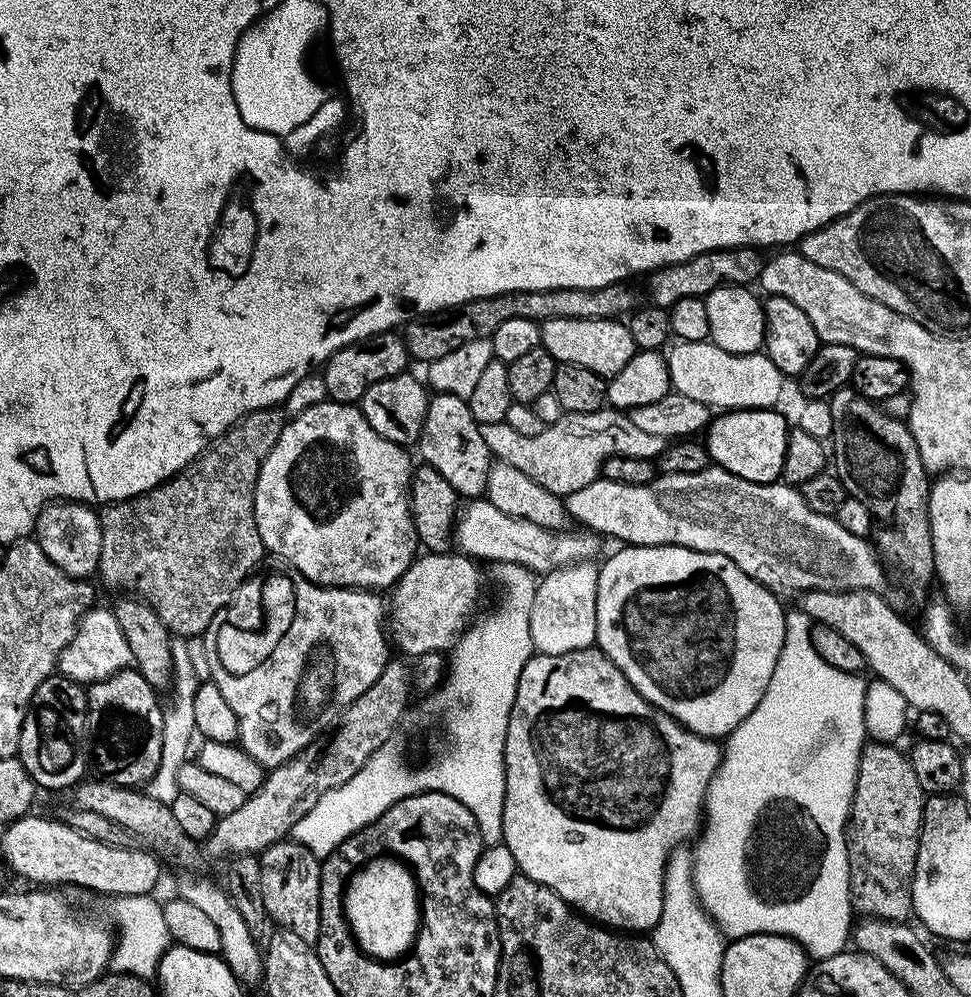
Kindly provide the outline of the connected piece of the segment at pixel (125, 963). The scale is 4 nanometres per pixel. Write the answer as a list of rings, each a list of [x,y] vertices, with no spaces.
[[[155,895],[118,896],[111,901],[112,920],[116,923],[118,935],[114,940],[112,950],[113,972],[129,972],[132,976],[152,978],[157,975],[160,959],[170,947],[170,937],[166,930],[166,918],[161,901],[156,901]]]

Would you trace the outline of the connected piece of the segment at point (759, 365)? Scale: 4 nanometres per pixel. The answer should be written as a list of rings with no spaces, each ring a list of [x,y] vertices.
[[[676,342],[666,359],[672,387],[677,392],[707,404],[713,410],[776,408],[784,392],[784,377],[763,351],[730,354],[711,342]]]

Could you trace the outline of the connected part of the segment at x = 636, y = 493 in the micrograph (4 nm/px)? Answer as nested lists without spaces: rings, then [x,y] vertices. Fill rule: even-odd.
[[[709,466],[702,469],[700,473],[660,474],[657,475],[655,480],[651,480],[645,484],[610,482],[603,478],[597,478],[594,482],[590,482],[590,486],[582,486],[582,490],[574,490],[574,494],[563,497],[563,501],[565,513],[571,519],[573,516],[580,523],[577,525],[580,525],[589,532],[597,533],[604,538],[613,536],[616,540],[624,540],[620,542],[628,546],[643,546],[645,548],[675,546],[678,548],[692,548],[696,552],[717,552],[726,558],[730,558],[730,562],[734,562],[743,572],[750,574],[750,578],[754,578],[763,588],[768,588],[780,598],[785,598],[784,596],[790,595],[791,592],[796,592],[795,594],[806,592],[855,592],[858,588],[867,588],[870,592],[880,592],[883,589],[886,568],[875,547],[865,537],[850,534],[850,530],[846,530],[844,526],[839,524],[835,516],[814,514],[814,510],[810,510],[810,506],[806,506],[804,497],[800,495],[799,491],[793,485],[783,482],[755,484],[754,482],[746,482],[742,478],[730,474],[724,468]]]

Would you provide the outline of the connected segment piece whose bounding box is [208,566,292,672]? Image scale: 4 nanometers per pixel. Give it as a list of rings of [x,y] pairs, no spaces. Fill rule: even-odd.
[[[270,566],[270,574],[266,574],[266,580],[262,582],[262,577],[258,574],[258,600],[256,600],[256,610],[268,610],[268,630],[264,634],[248,634],[240,632],[234,628],[226,628],[226,608],[213,618],[208,627],[212,632],[212,646],[220,650],[222,662],[232,670],[232,672],[246,672],[254,668],[264,656],[272,650],[276,644],[278,636],[282,630],[288,626],[290,616],[292,616],[292,567]]]

